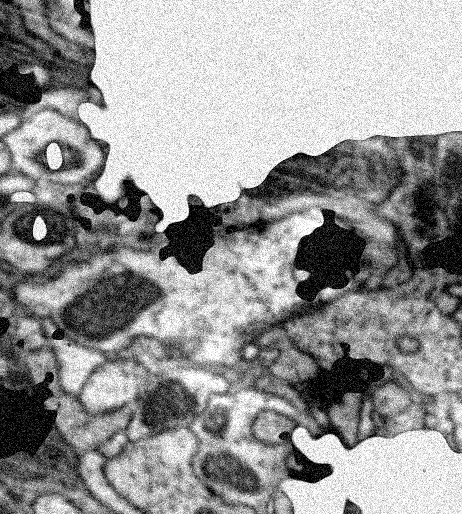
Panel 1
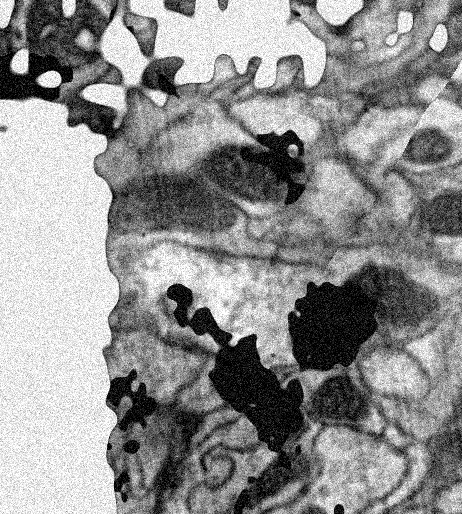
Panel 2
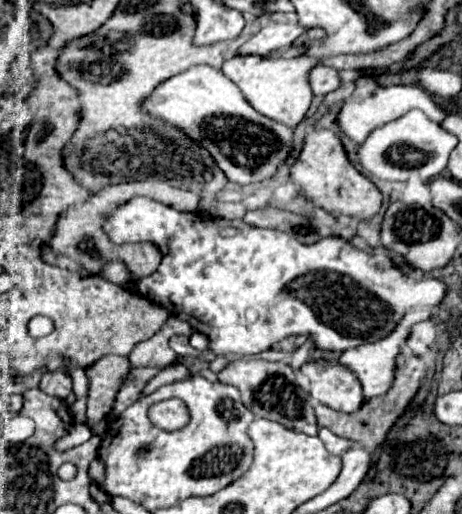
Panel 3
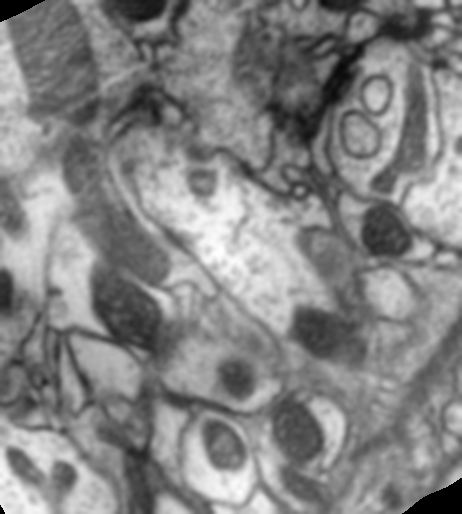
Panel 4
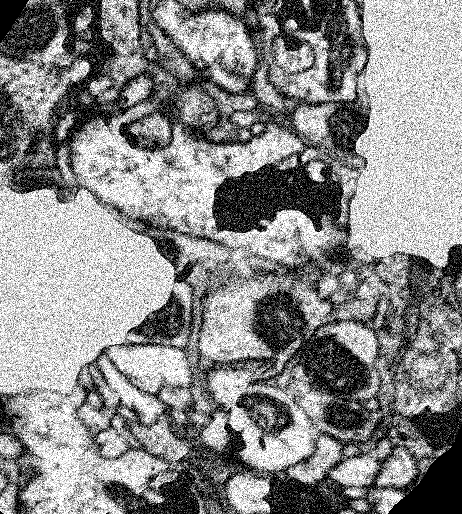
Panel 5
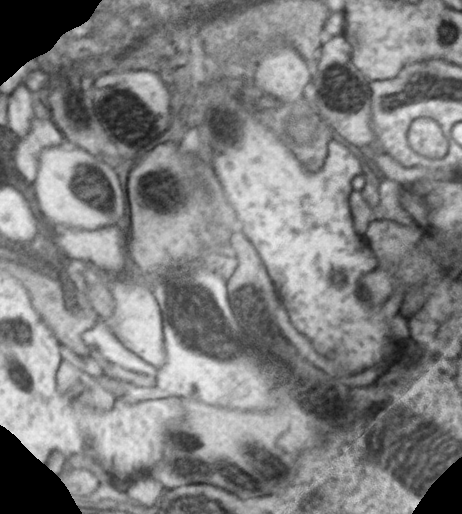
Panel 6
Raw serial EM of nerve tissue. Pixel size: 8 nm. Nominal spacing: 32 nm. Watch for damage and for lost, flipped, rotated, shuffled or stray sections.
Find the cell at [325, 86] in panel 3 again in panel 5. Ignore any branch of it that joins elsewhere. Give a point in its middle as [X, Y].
[183, 399]

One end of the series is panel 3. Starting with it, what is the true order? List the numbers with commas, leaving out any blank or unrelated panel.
3, 1, 2, 4, 6, 5

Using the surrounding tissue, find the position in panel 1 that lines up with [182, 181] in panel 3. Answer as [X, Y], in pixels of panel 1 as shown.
[273, 193]

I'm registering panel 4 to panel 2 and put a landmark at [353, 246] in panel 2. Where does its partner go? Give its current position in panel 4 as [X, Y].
[267, 334]

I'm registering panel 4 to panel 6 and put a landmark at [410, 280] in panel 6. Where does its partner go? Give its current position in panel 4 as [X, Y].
[219, 112]

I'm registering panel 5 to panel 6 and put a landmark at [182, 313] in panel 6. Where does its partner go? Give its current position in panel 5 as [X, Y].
[158, 324]

